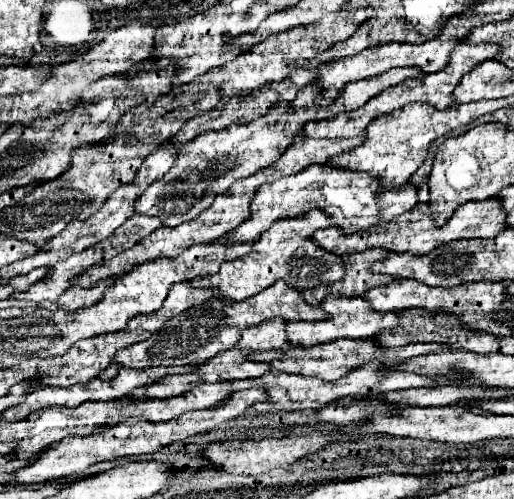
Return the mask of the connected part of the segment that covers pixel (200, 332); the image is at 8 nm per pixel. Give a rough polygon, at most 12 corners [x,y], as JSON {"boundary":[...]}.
{"boundary":[[274,282],[248,300],[214,298],[118,352],[130,368],[200,364],[272,318],[322,320]]}

